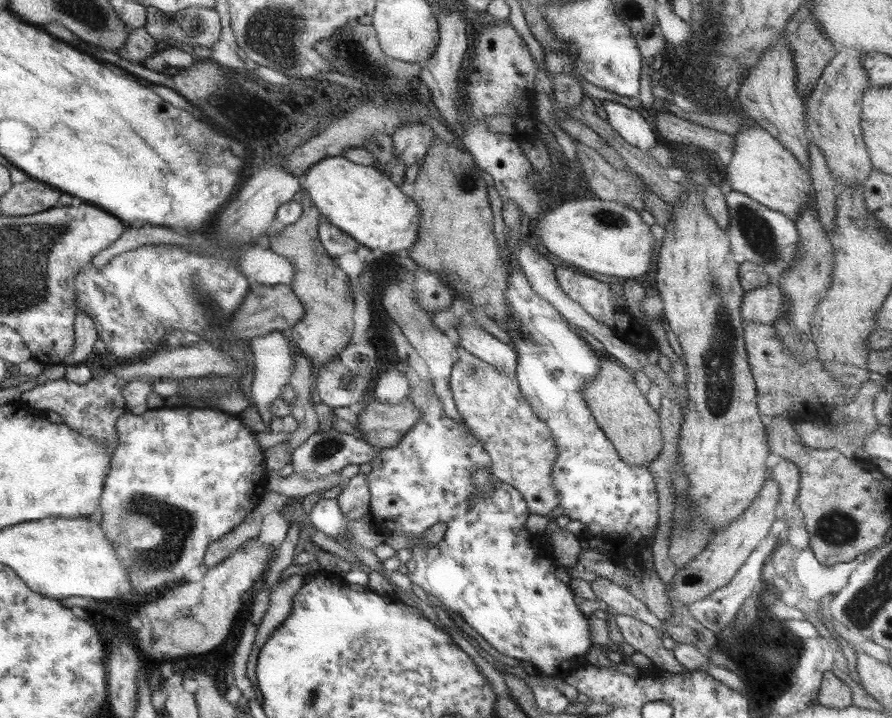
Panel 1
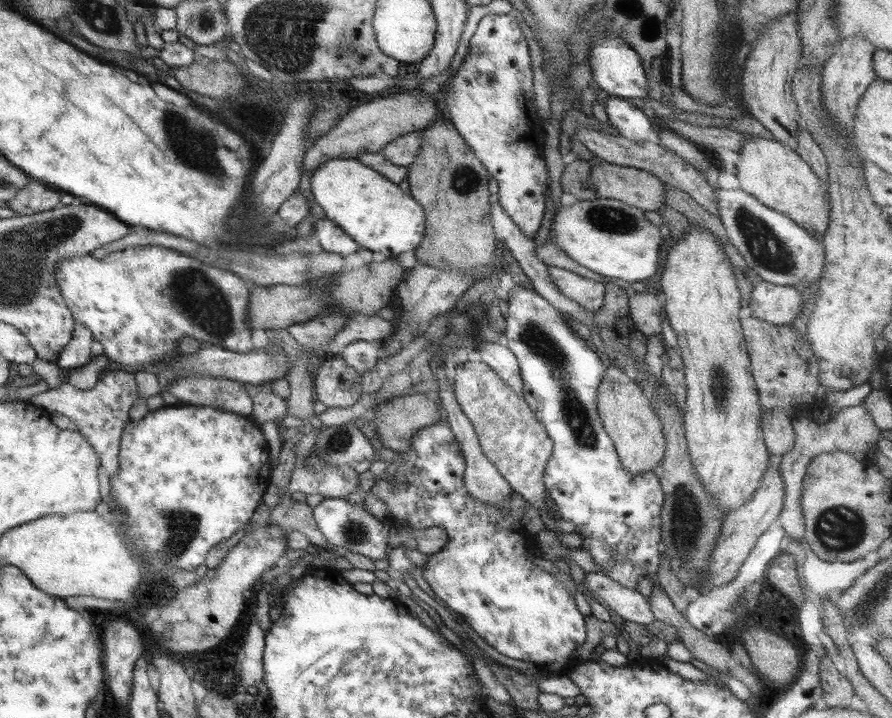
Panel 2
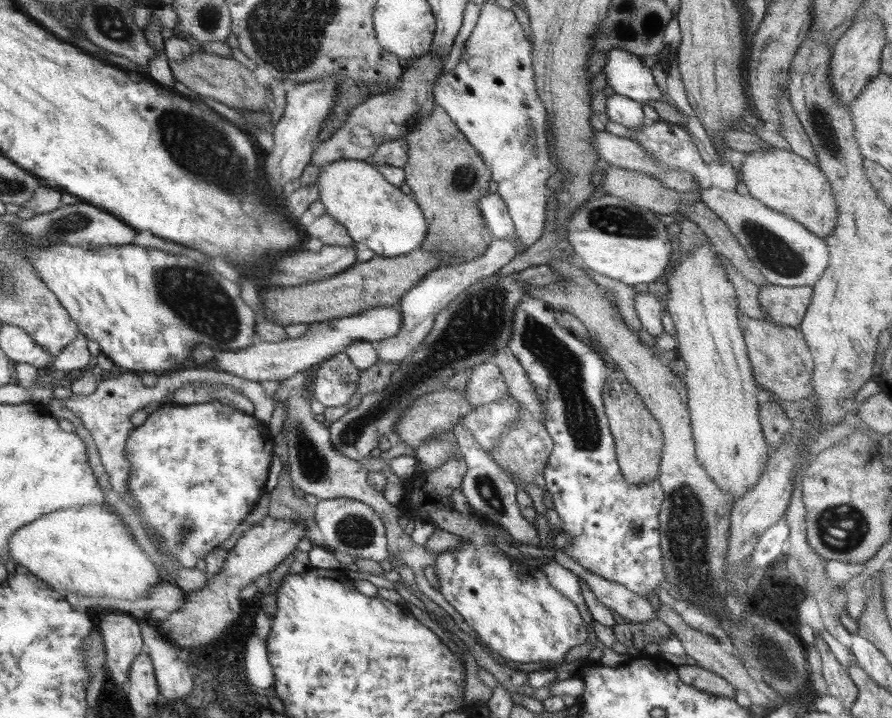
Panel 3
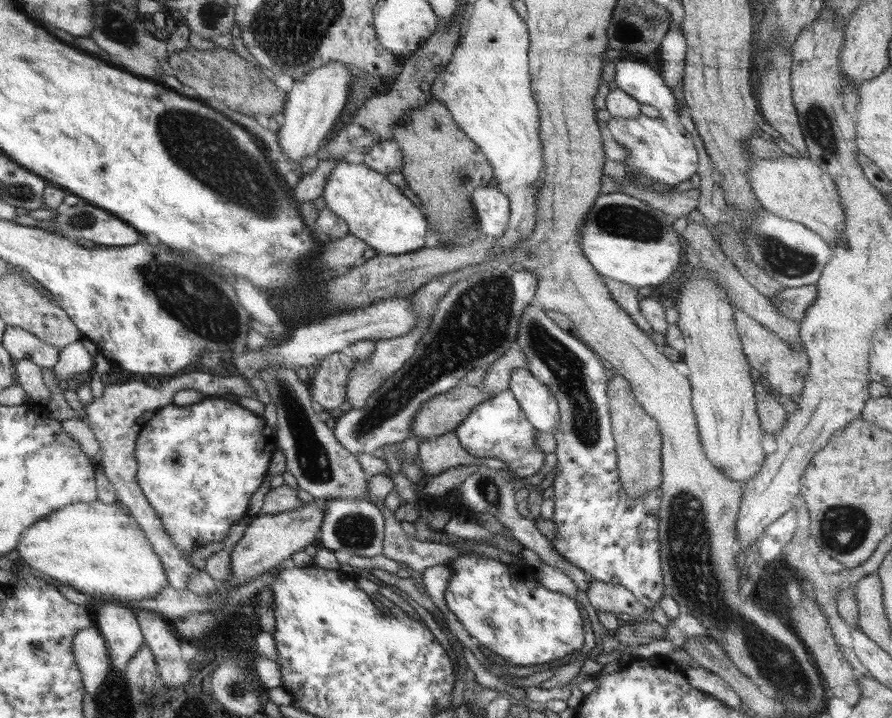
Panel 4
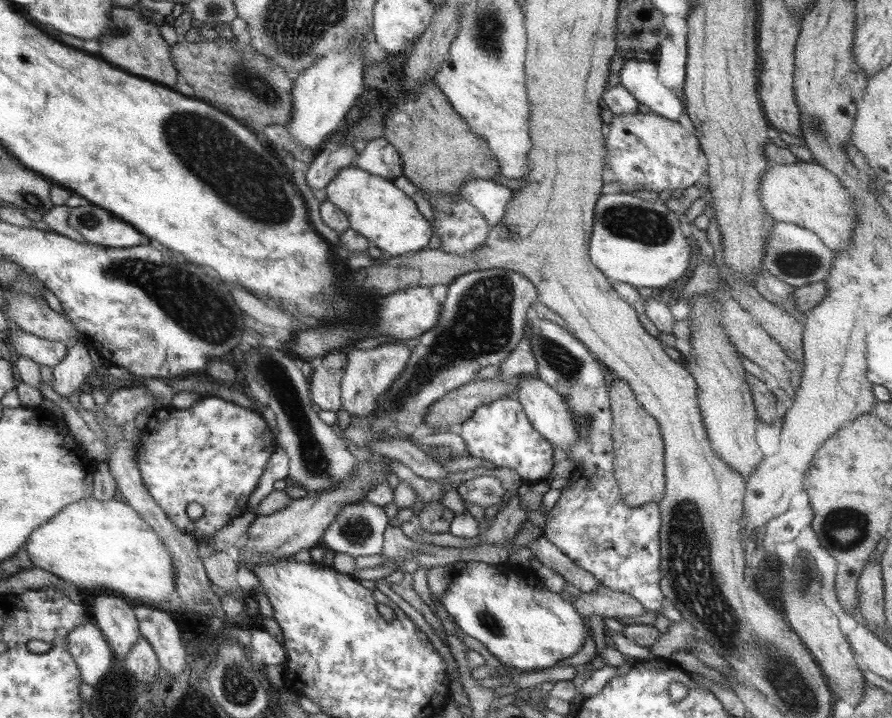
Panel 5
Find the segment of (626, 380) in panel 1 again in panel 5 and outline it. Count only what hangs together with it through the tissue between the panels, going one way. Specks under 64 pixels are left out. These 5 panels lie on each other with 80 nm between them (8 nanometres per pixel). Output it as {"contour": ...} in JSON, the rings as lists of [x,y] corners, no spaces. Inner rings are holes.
{"contour":[[[619,377],[611,382],[608,395],[613,416],[613,467],[621,488],[621,497],[626,506],[630,507],[642,507],[652,501],[659,502],[665,493],[665,445],[658,421],[638,403],[628,383]]]}

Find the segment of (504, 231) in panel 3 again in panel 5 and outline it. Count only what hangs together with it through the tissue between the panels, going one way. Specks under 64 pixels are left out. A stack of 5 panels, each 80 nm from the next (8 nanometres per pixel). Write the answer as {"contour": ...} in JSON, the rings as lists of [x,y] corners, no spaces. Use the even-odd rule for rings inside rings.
{"contour":[[[469,178],[459,192],[488,218],[490,230],[503,221],[513,196],[510,186],[486,178]]]}

